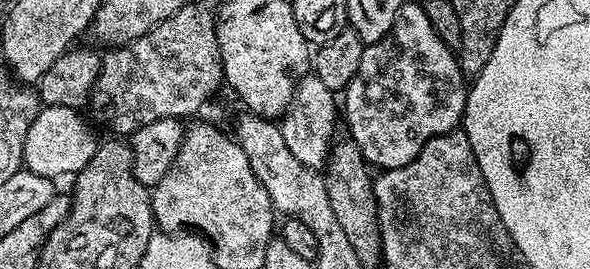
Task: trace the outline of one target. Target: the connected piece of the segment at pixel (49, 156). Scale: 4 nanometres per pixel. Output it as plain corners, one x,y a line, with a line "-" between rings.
41,107
26,136
23,154
25,169
53,180
66,174
75,175
83,169
92,160
100,142
82,115
85,118
79,109
72,107

